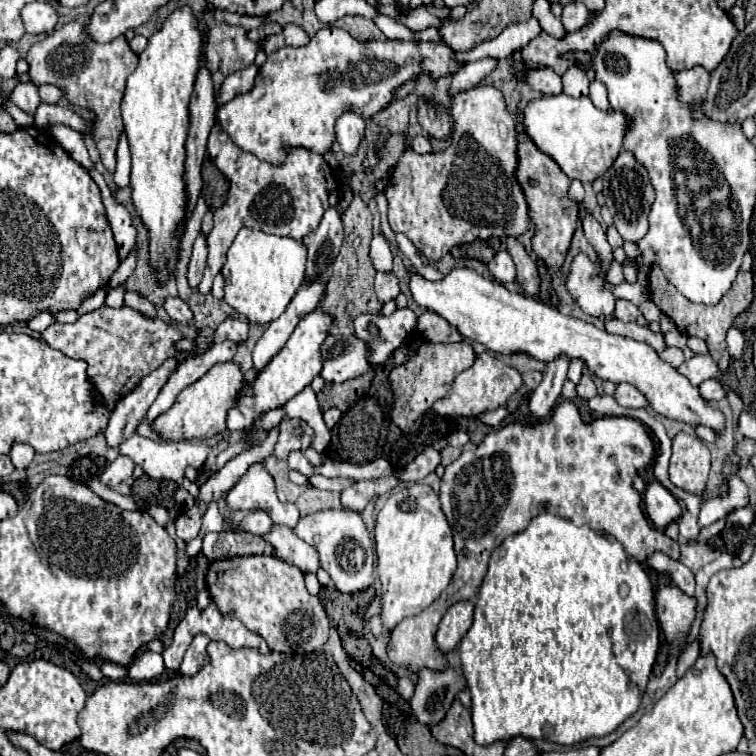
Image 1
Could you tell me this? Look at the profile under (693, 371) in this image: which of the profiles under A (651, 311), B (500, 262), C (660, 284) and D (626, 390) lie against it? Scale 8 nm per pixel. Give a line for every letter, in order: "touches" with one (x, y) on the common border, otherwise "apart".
A: apart
B: apart
C: touches (714, 362)
D: apart

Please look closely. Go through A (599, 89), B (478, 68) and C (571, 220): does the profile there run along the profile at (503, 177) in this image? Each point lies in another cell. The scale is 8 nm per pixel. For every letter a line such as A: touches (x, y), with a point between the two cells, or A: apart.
A: apart
B: touches (466, 88)
C: touches (515, 173)

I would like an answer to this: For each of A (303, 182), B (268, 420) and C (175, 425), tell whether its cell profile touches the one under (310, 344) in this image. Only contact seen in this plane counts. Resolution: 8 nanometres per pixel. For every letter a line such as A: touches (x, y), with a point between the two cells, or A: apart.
A: apart
B: touches (266, 412)
C: touches (234, 406)

